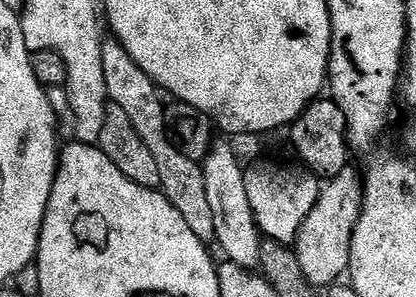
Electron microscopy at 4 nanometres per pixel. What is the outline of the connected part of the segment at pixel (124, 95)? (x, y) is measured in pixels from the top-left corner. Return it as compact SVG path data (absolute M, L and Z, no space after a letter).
M114 38L104 39L101 46L101 70L105 70L108 101L114 107L125 110L129 122L133 122L133 130L141 134L141 142L149 146L149 151L157 162L163 197L175 207L181 218L185 218L189 230L193 230L197 238L204 242L214 241L213 209L209 206L209 197L205 192L203 165L193 158L185 158L185 154L181 154L181 150L177 150L169 138L165 126L165 100L160 89L151 81L149 74L145 74L145 70L141 70L141 66L129 58L129 50L125 50L125 46L121 46Z

